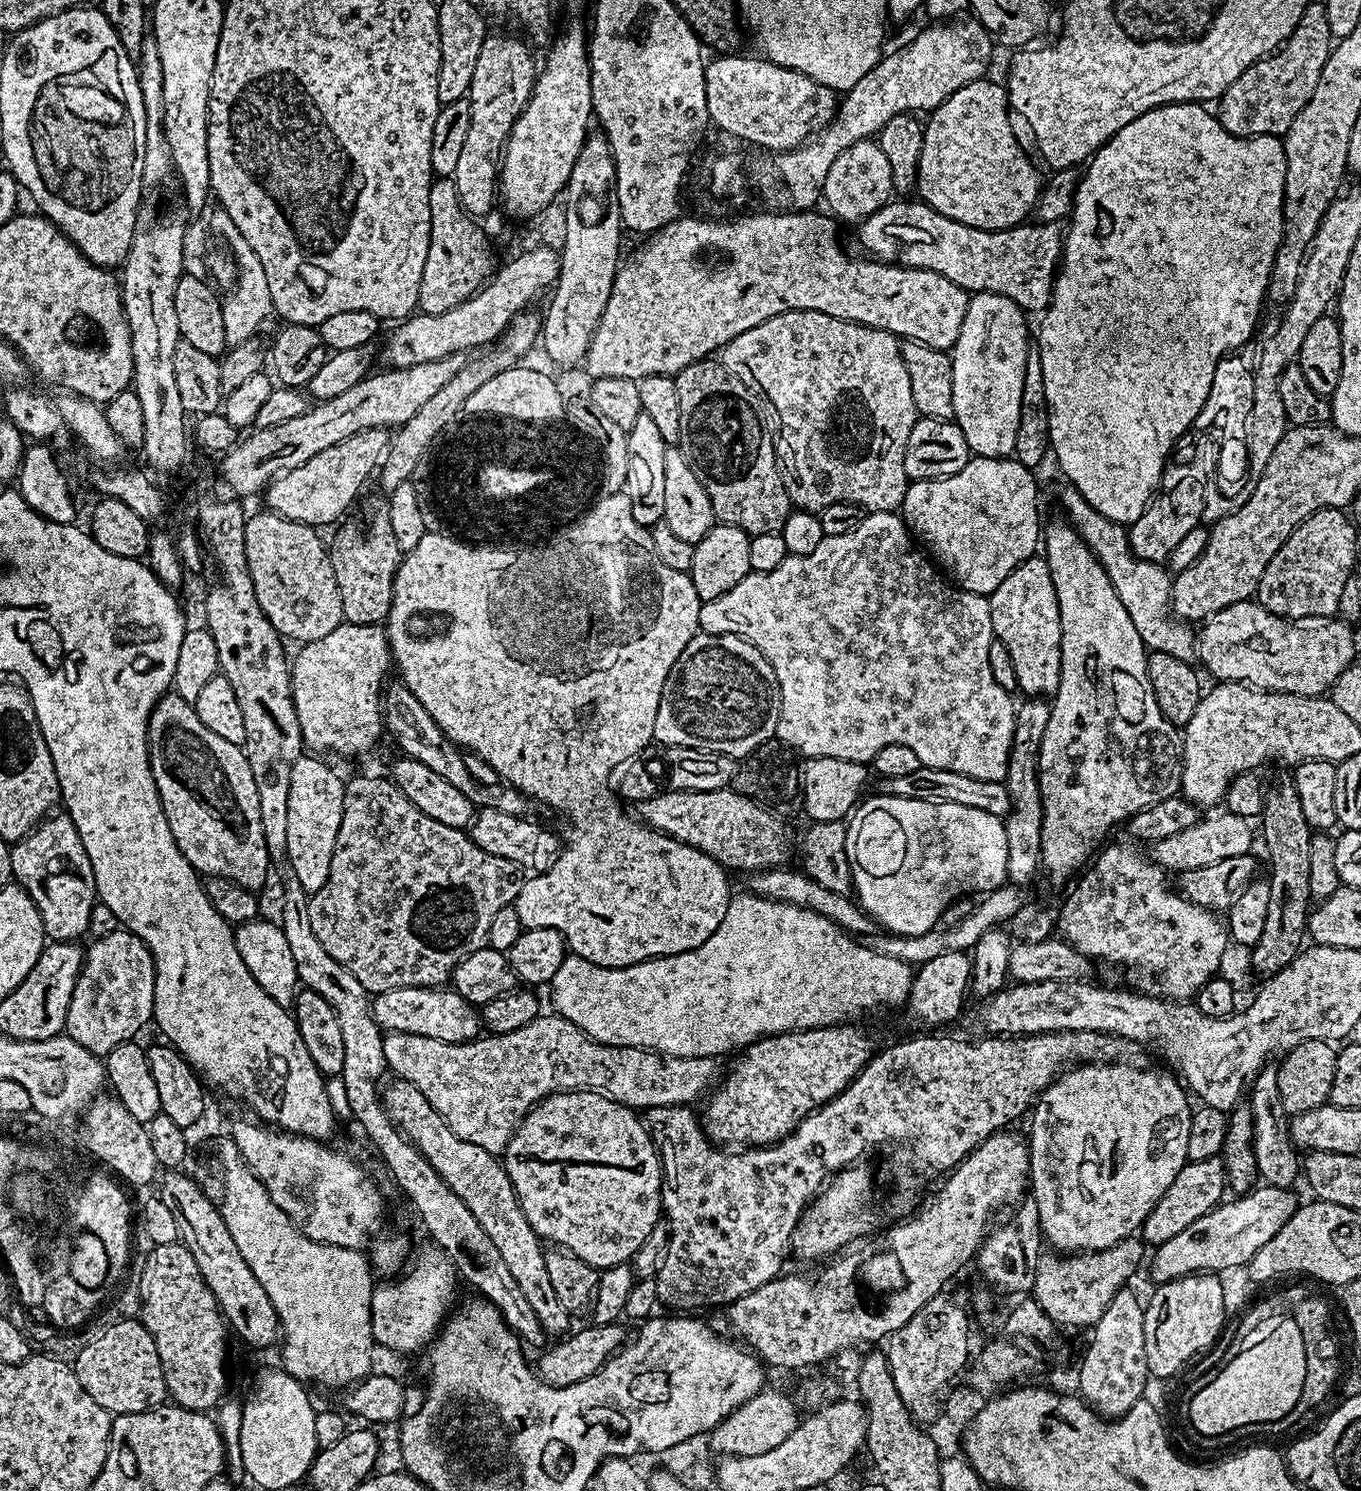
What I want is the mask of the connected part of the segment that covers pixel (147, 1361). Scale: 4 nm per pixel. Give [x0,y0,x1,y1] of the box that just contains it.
[74,1318,168,1414]

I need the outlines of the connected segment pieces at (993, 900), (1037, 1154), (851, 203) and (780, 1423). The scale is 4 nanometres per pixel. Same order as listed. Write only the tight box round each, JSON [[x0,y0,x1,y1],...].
[[861,884,1024,966],[1026,1062,1194,1254],[822,138,893,222],[710,1389,798,1456]]

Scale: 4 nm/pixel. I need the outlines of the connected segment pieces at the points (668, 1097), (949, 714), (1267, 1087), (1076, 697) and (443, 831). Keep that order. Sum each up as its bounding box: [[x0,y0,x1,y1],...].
[[384,1015,721,1154],[700,512,1017,782],[1250,1063,1302,1188],[1040,519,1184,880],[308,776,522,994]]

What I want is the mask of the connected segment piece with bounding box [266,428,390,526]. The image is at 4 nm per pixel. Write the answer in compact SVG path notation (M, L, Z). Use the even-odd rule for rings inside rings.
M371 428L346 438L346 442L338 442L338 446L330 446L330 450L322 450L322 454L314 454L310 462L277 476L268 485L267 507L288 520L297 520L303 524L335 525L335 520L351 506L352 499L367 482L368 475L377 471L389 443L390 436L385 429Z

